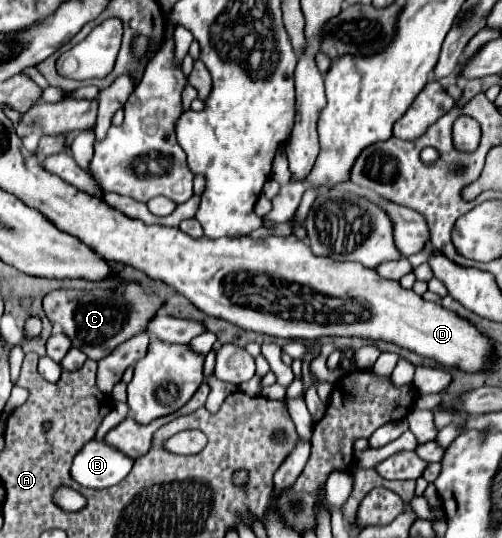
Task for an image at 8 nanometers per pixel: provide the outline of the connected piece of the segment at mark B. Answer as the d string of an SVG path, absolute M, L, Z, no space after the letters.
M89 441L73 459L71 477L89 489L105 489L121 483L133 467L133 459L103 441Z

